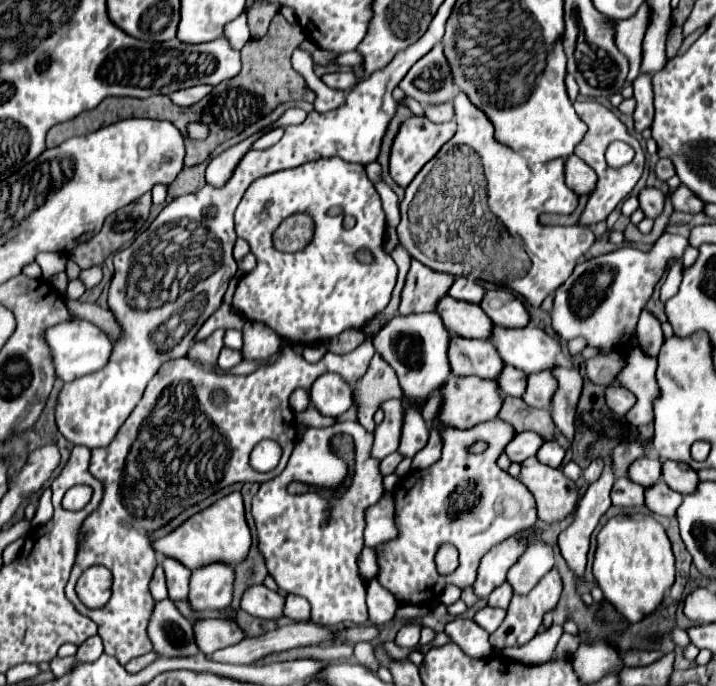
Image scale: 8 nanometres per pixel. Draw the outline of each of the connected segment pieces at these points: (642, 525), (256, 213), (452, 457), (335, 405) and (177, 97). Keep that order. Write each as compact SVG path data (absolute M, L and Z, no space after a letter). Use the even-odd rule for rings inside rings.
M643 514L611 518L597 534L593 576L603 596L629 622L639 622L655 612L675 582L675 558L663 526L651 516L643 518Z
M315 160L313 164L303 164L301 168L291 168L255 180L235 210L235 230L239 238L249 242L251 254L257 258L257 266L239 280L233 296L233 308L247 320L273 328L281 338L293 344L313 344L321 338L339 336L347 328L363 328L367 320L389 304L397 282L397 266L383 250L385 212L381 208L381 198L361 164L345 164L345 160ZM293 212L309 212L313 220L317 220L317 236L313 236L313 244L309 244L309 248L283 254L273 248L269 236L273 236L273 228L277 228L277 224ZM359 248L371 250L371 264L355 260L355 250Z
M495 418L489 422L477 424L473 428L467 428L467 430L459 430L459 428L443 426L443 424L437 424L435 428L439 430L439 436L443 442L441 458L431 468L409 470L399 480L393 492L397 536L375 548L377 564L379 564L379 572L377 572L379 584L387 588L399 604L413 604L413 606L423 606L423 608L429 608L429 602L437 604L445 586L459 586L461 590L473 586L473 582L477 580L477 568L479 568L479 560L483 558L483 554L489 552L495 544L503 542L505 538L517 532L523 532L527 528L533 528L537 520L537 506L535 506L533 494L529 494L525 484L521 484L517 478L509 476L505 470L497 466L497 458L505 452L505 446L517 434L509 422ZM477 440L487 442L489 444L487 450L481 454L469 454L465 448ZM443 544L453 544L459 550L461 564L451 576L441 576L435 568L435 554Z
M337 374L317 378L309 390L313 406L323 416L341 416L353 406L353 388Z
M193 86L193 88L185 88L185 90L177 90L171 94L171 100L177 106L193 106L197 100L201 100L203 96L207 96L211 92L213 86Z

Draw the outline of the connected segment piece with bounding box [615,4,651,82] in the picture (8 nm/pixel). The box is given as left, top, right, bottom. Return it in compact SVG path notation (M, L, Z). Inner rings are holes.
M641 4L635 16L629 20L619 20L617 22L617 32L615 32L615 42L617 48L629 58L631 70L627 80L633 82L639 76L639 66L643 58L643 38L651 22L651 8L649 4Z

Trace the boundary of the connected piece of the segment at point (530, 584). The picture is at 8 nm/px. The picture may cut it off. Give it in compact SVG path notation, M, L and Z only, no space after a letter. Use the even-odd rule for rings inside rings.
M533 542L525 554L509 568L507 582L515 596L527 596L537 582L553 568L553 552L547 544Z

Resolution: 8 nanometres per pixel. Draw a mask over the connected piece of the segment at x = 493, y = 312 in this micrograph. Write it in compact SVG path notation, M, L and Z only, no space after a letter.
M507 290L487 292L481 308L493 320L493 324L501 328L525 328L531 322L531 314L527 312L523 300Z

